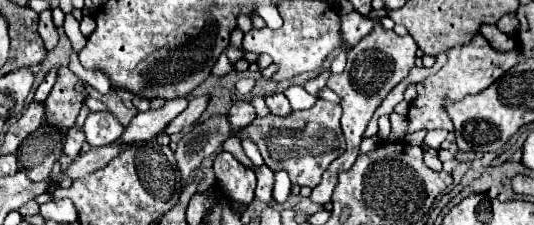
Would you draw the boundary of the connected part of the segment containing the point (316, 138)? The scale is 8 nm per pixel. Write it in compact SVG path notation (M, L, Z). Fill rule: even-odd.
M318 100L310 110L298 110L290 116L268 114L264 118L256 118L248 128L240 132L240 138L252 138L258 144L264 164L272 172L286 170L292 184L314 188L320 182L322 172L330 166L330 162L342 156L346 150L344 134L338 122L340 116L340 104Z

